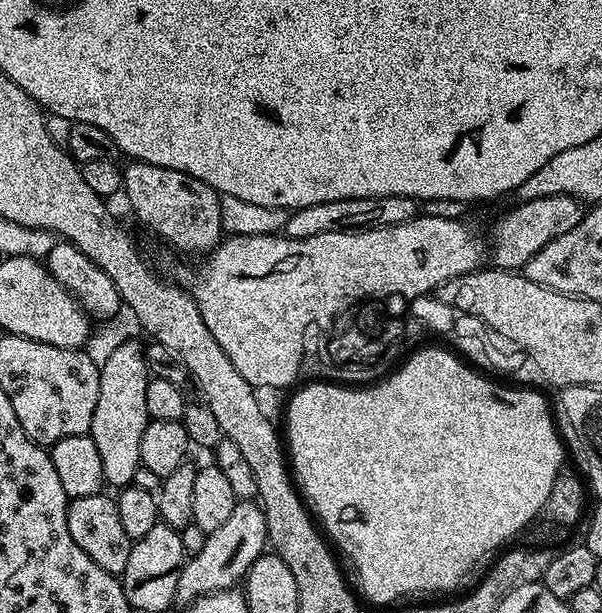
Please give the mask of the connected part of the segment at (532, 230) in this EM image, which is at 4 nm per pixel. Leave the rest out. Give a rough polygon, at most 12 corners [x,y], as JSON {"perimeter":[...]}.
{"perimeter":[[573,196],[536,197],[493,228],[492,263],[524,269],[547,242],[575,230]]}

